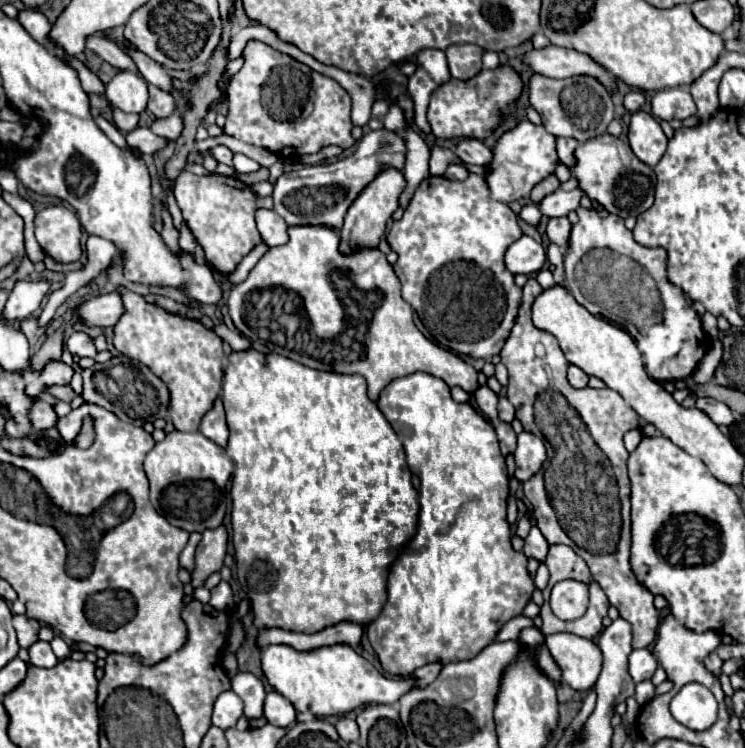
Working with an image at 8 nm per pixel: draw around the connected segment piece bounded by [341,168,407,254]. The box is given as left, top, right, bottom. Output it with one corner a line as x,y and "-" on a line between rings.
385,168
383,172
379,172
363,190
361,194
355,198
355,202
351,204
351,208
347,210
345,216
345,224
341,228
341,252
347,254
353,248
361,248
361,246
377,246
383,232
385,232
385,224
391,218
391,214
399,208
399,196
405,188
405,176
401,170
397,168

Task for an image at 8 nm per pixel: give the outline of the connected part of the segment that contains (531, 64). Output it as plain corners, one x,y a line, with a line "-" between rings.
547,46
547,48
531,48
529,52
523,54
523,64
541,76
547,78
567,78
567,76
577,76
577,74
587,74
599,78
609,90
613,90
613,76
595,64
589,56
579,54
575,50
559,48
559,46

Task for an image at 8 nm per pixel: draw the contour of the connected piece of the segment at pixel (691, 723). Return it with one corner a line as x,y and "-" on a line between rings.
687,684
673,696
671,714
689,730
703,732
717,720
717,700
705,686

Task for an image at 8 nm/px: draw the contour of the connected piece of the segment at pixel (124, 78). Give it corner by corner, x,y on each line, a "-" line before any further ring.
121,70
107,84
107,100
123,112
143,112
147,108
147,82
129,70

